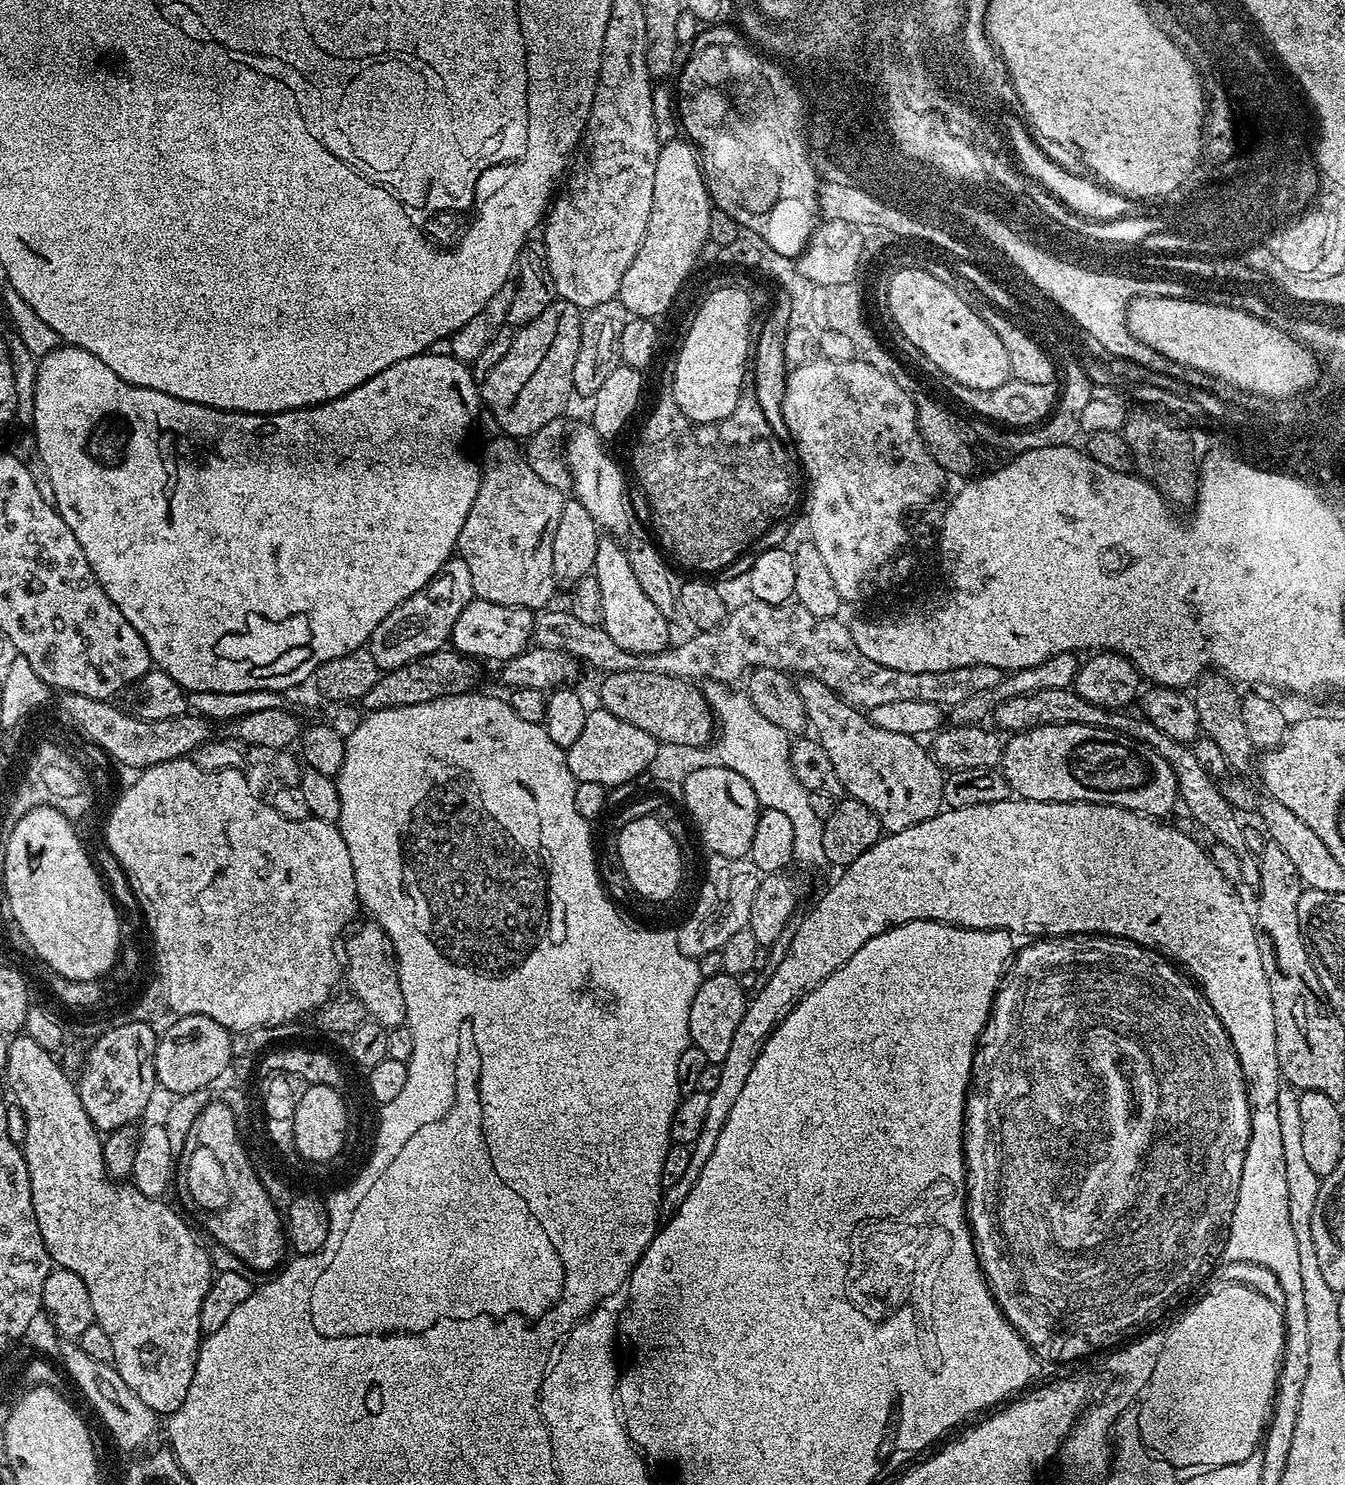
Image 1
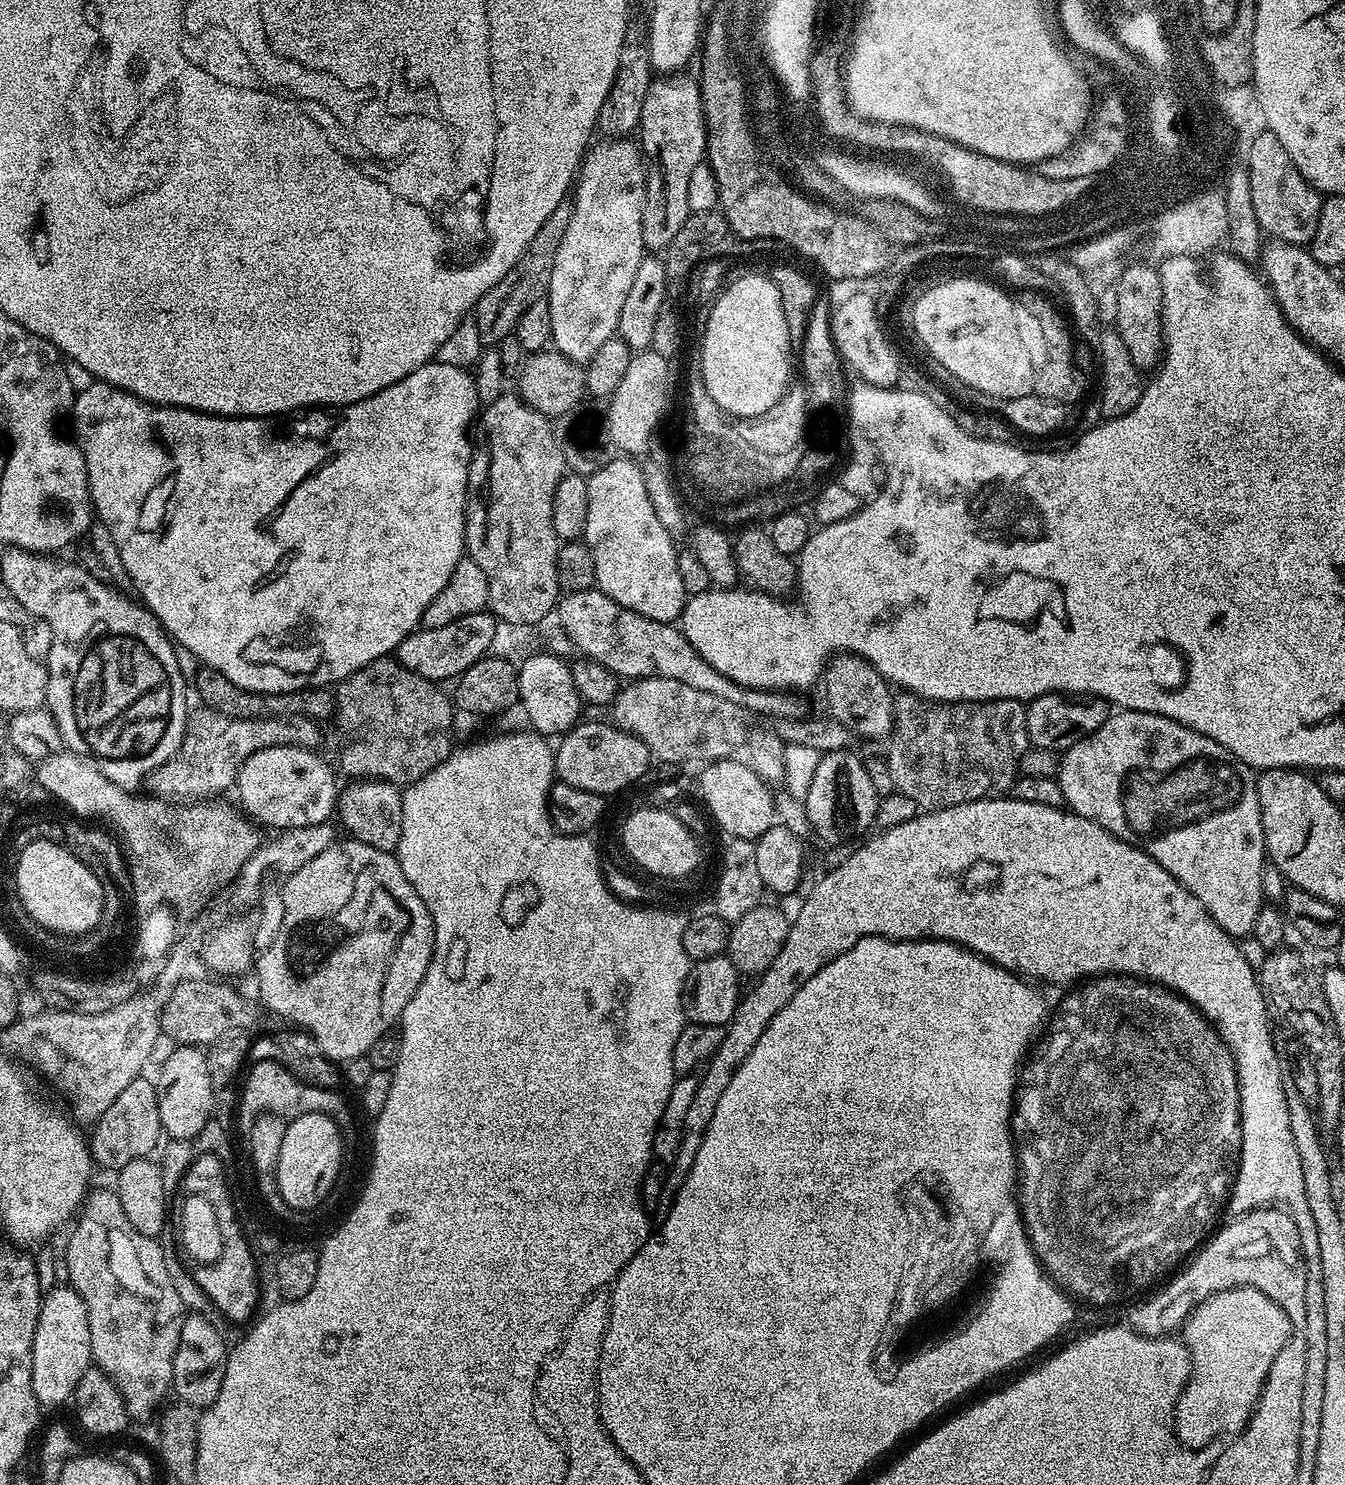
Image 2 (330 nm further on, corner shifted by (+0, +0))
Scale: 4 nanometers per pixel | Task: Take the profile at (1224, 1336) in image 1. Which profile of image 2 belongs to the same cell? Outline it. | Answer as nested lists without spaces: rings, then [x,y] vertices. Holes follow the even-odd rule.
[[[1231,1288],[1203,1300],[1188,1315],[1182,1329],[1182,1343],[1192,1360],[1192,1372],[1172,1418],[1180,1443],[1185,1448],[1206,1448],[1223,1432],[1241,1432],[1256,1411],[1270,1362],[1278,1358],[1278,1350],[1293,1335],[1290,1318],[1266,1294],[1253,1288]]]

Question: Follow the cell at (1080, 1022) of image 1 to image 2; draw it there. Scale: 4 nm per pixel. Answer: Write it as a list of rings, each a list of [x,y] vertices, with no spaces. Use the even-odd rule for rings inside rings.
[[[1123,974],[1090,978],[1072,991],[1052,1020],[1048,1041],[1035,1045],[1036,1053],[1034,1048],[1018,1073],[1011,1126],[1018,1161],[1020,1218],[1048,1279],[1077,1301],[1120,1304],[1147,1293],[1155,1280],[1163,1281],[1169,1273],[1179,1269],[1217,1227],[1216,1219],[1220,1211],[1225,1211],[1232,1185],[1236,1183],[1236,1171],[1240,1168],[1240,1079],[1236,1077],[1236,1060],[1220,1033],[1183,996],[1154,982]]]

